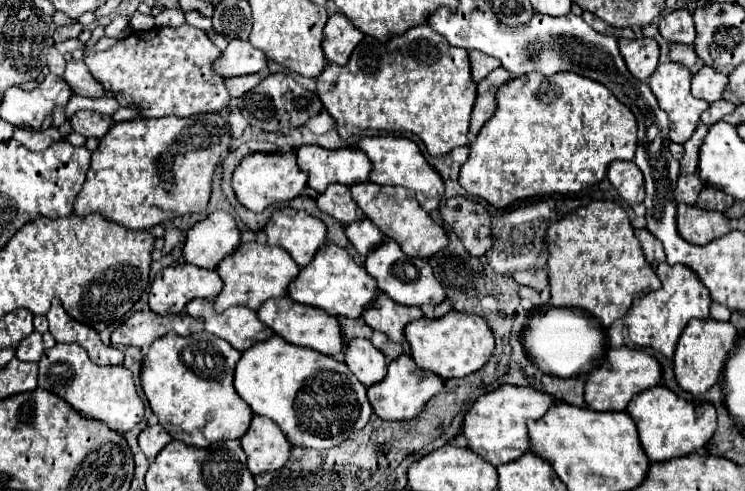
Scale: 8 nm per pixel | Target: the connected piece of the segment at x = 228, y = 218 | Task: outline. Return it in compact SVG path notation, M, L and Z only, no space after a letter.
M213 212L187 232L183 256L193 266L215 270L239 246L241 234L233 216L229 212Z

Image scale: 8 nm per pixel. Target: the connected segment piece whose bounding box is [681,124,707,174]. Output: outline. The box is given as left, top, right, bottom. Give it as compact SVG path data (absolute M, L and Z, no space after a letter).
M699 124L697 130L693 132L693 136L683 144L685 154L681 158L681 174L691 174L691 172L697 170L697 166L699 166L699 148L701 148L705 136L707 136L707 126Z

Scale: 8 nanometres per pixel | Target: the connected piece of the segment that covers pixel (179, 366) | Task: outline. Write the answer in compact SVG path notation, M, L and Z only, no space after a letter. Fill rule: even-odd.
M205 330L185 338L167 332L149 346L141 370L143 392L171 438L207 448L215 442L241 438L247 432L253 412L233 388L233 372L239 358L239 350Z

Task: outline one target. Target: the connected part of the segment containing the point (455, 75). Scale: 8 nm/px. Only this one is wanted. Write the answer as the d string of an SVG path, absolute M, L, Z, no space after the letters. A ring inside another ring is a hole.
M421 24L403 36L393 36L389 44L365 36L345 66L333 62L325 66L317 78L317 96L335 118L341 138L363 130L413 132L423 140L431 156L443 156L455 146L469 144L469 114L477 86L469 76L467 50L451 46L429 24Z

